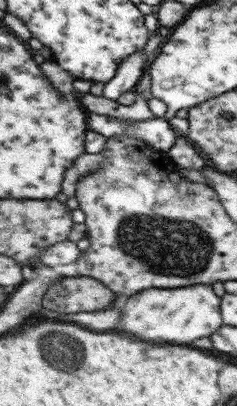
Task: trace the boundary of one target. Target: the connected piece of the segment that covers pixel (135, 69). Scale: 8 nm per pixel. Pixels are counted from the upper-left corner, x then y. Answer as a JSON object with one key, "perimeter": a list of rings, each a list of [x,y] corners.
{"perimeter":[[[145,48],[122,59],[114,76],[103,84],[101,97],[115,101],[118,96],[128,92],[132,86],[134,87],[139,82],[143,74],[142,66],[145,66],[146,60]]]}

